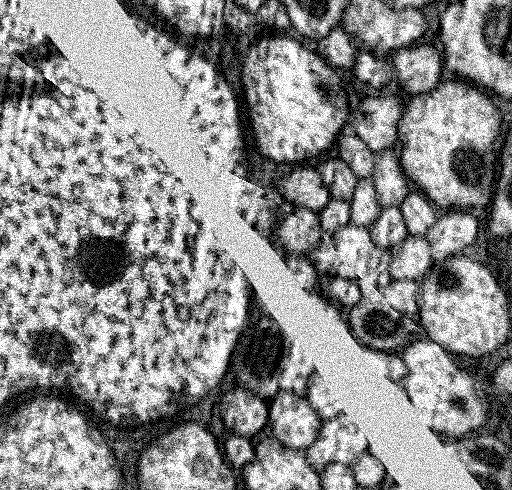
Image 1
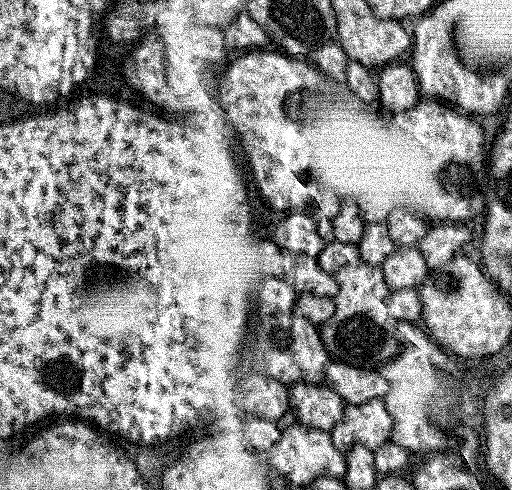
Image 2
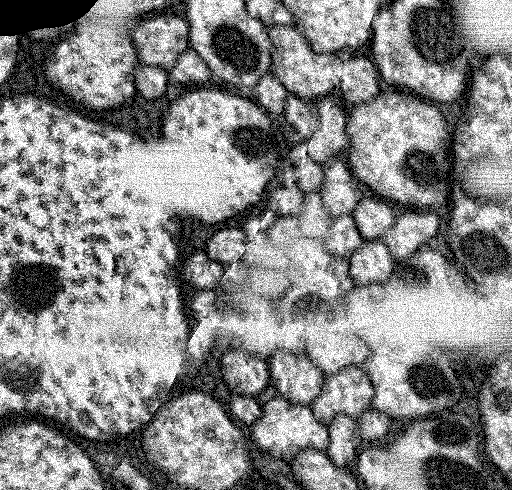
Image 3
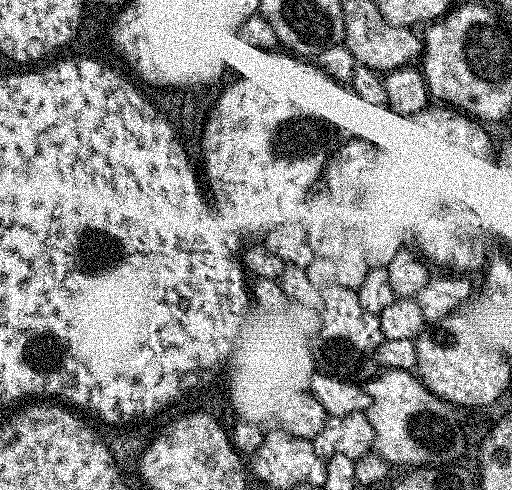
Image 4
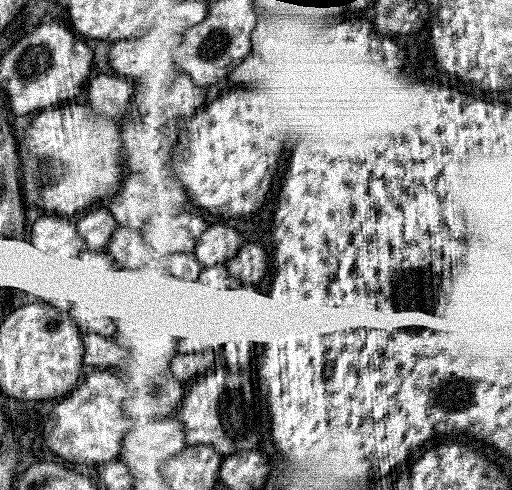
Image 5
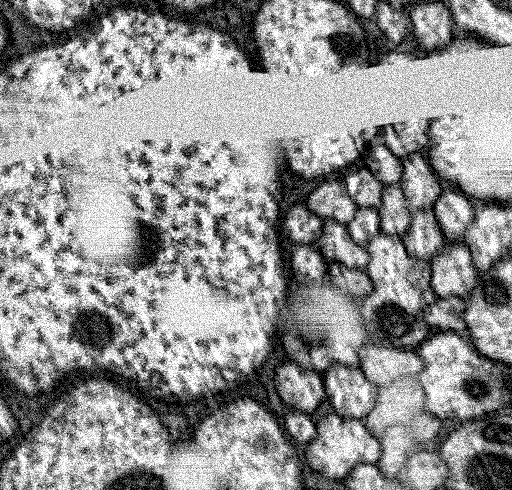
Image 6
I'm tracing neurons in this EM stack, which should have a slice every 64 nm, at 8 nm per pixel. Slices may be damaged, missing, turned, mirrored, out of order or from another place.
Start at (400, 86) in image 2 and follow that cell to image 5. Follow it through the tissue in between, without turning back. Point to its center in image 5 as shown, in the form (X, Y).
(108, 94)

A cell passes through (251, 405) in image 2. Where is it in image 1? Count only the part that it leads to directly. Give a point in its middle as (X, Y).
(243, 414)

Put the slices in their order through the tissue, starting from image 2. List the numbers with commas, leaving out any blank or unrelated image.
2, 4, 3, 6, 1, 5

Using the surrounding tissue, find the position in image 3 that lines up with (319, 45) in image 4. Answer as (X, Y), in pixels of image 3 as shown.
(250, 78)

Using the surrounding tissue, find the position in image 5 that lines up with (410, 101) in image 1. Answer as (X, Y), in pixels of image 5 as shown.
(116, 127)

